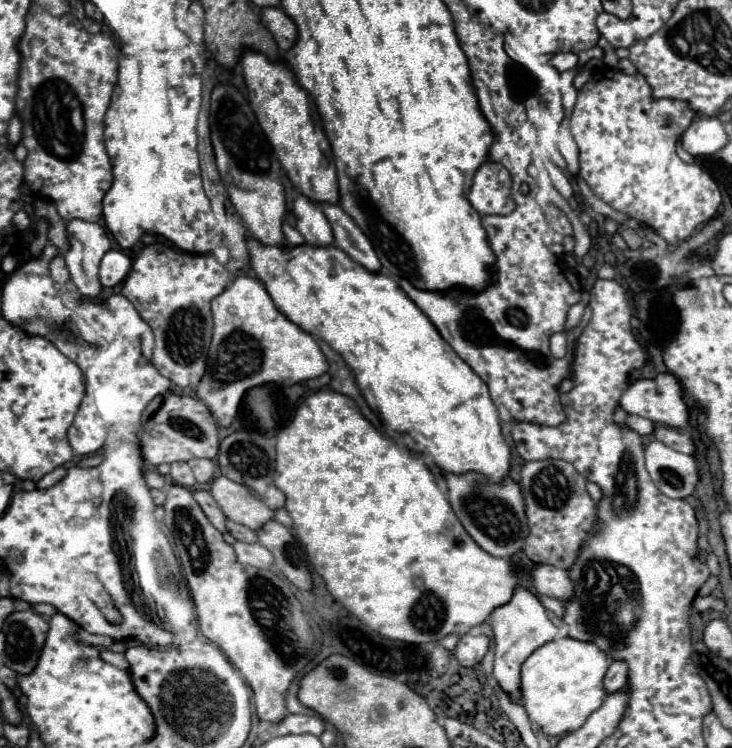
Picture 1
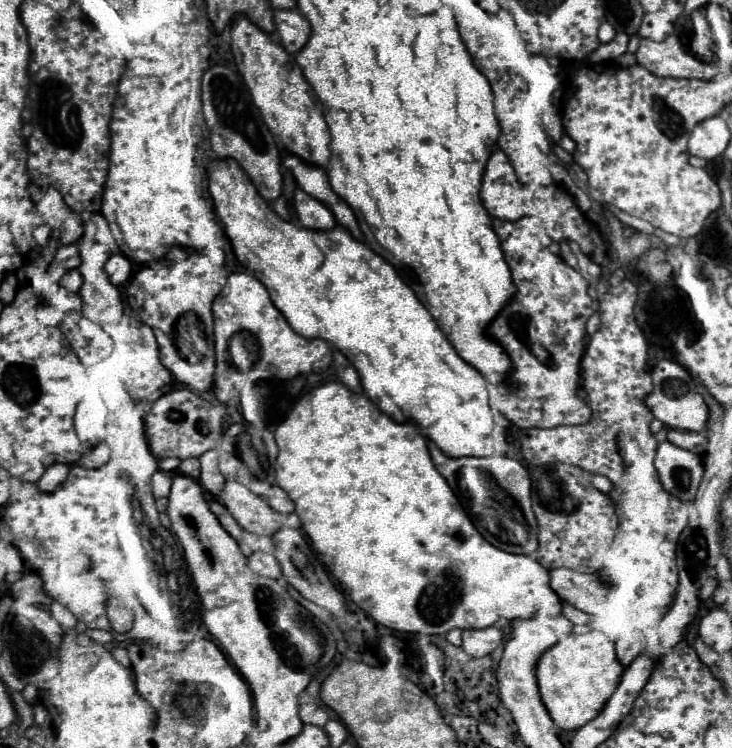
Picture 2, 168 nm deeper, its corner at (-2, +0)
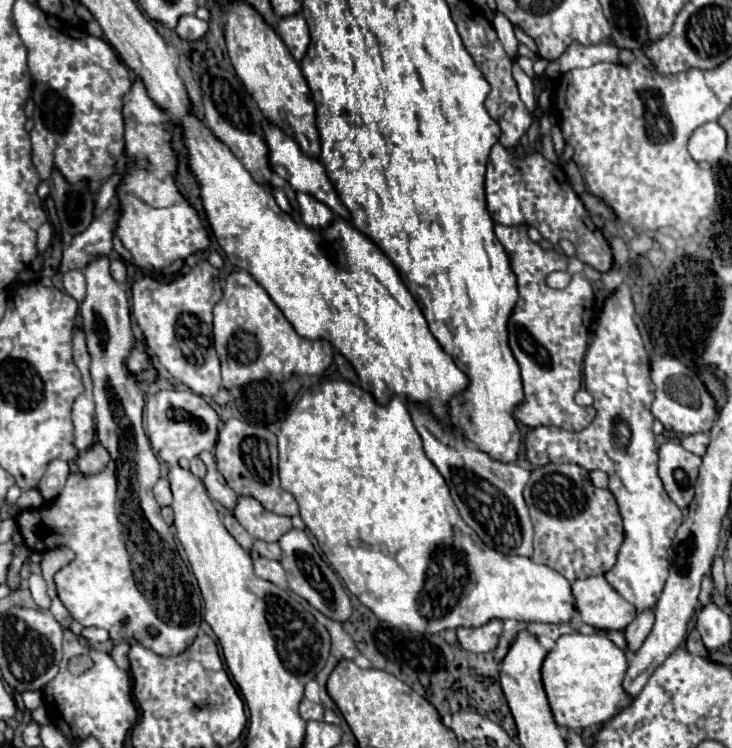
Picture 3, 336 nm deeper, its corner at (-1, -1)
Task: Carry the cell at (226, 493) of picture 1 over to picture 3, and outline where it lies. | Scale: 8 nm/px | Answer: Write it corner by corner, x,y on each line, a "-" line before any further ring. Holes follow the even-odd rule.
239,498
233,516
255,540
277,542
285,532
293,530
291,518
265,510
255,498

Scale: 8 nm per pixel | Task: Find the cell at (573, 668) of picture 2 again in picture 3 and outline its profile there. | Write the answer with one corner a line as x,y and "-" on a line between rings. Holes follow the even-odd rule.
573,632
561,636
543,662
543,684
555,722
571,730
581,730
587,726
603,726
617,712
623,712
633,700
623,690
627,666
627,654
605,634

